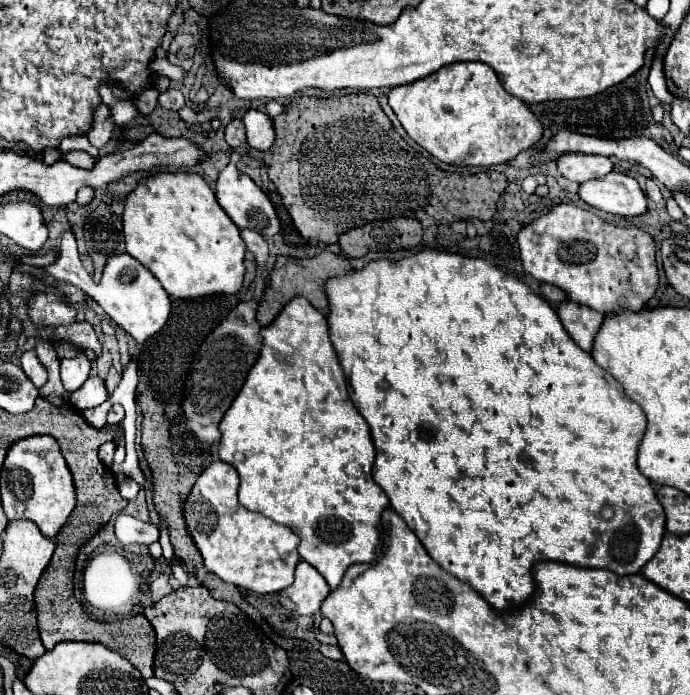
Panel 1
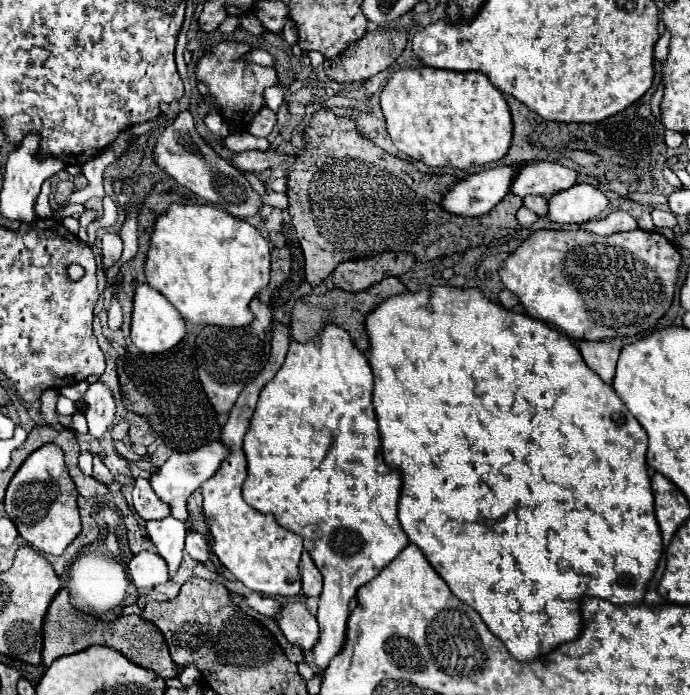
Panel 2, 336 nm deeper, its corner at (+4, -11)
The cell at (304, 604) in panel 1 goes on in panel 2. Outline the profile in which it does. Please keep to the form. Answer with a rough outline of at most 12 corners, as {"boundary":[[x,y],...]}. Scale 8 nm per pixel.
{"boundary":[[306,551],[300,559],[304,597],[322,593],[322,577]]}

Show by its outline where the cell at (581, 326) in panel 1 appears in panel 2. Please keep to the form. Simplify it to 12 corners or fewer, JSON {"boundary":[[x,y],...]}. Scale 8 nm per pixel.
{"boundary":[[578,341],[586,365],[612,383],[620,347]]}

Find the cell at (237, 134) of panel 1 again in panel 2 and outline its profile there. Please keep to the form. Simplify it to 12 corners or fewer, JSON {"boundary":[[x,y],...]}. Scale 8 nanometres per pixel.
{"boundary":[[262,107],[254,115],[248,133],[268,137],[274,123],[274,111]]}

